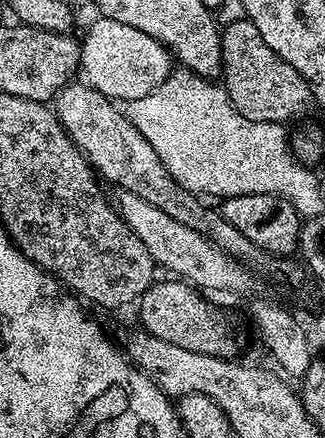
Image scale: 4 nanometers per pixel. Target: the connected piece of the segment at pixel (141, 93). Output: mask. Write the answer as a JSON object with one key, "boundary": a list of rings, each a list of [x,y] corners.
{"boundary":[[[96,16],[96,21],[81,37],[79,63],[86,84],[92,85],[101,95],[111,98],[116,103],[130,103],[149,95],[173,72],[173,58],[167,52],[166,45],[157,39],[137,31],[137,27],[125,27],[117,19]]]}

